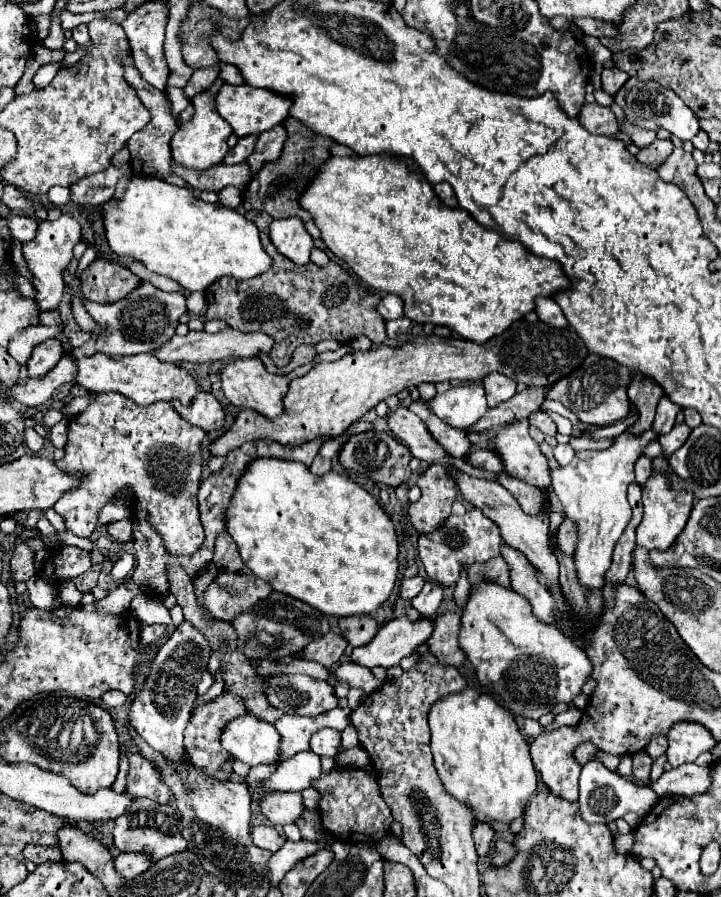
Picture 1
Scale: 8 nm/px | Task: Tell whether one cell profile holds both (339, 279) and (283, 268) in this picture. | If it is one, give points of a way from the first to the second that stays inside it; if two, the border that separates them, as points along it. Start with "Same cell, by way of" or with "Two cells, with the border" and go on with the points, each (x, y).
Same cell, by way of (311, 274)

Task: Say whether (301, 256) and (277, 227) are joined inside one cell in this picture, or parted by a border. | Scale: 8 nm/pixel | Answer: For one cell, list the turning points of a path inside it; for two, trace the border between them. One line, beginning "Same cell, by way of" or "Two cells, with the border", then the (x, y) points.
Same cell, by way of (295, 254), (290, 233)

